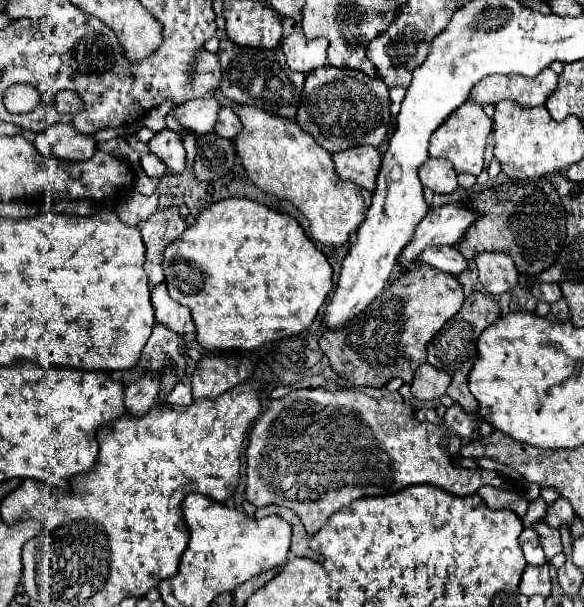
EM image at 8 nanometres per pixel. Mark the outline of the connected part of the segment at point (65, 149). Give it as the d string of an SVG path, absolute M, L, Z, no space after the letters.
M65 123L51 125L47 131L39 133L33 145L43 157L65 161L85 161L95 153L95 139Z

